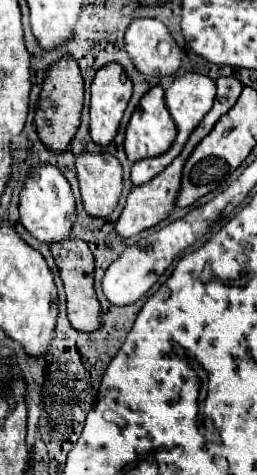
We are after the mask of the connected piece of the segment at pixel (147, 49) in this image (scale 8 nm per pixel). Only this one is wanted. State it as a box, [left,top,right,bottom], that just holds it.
[125,19,181,77]

